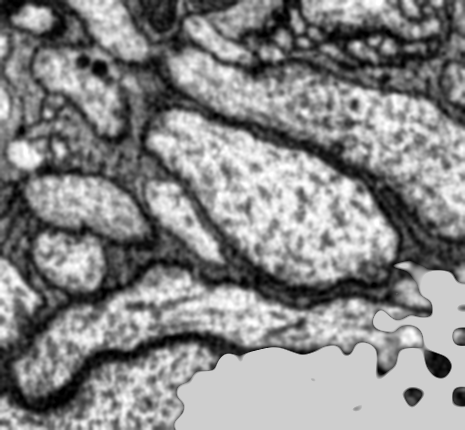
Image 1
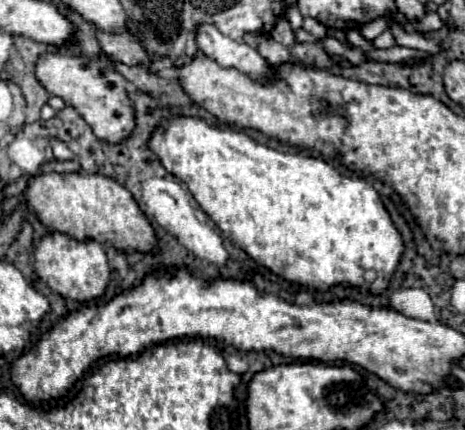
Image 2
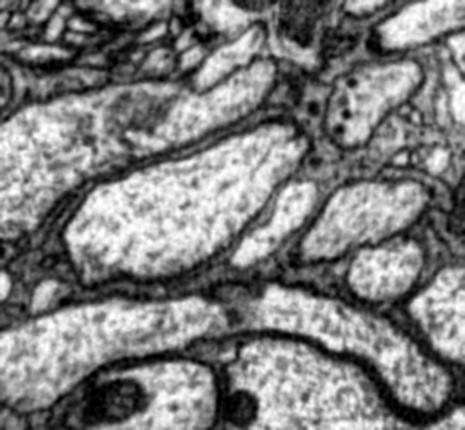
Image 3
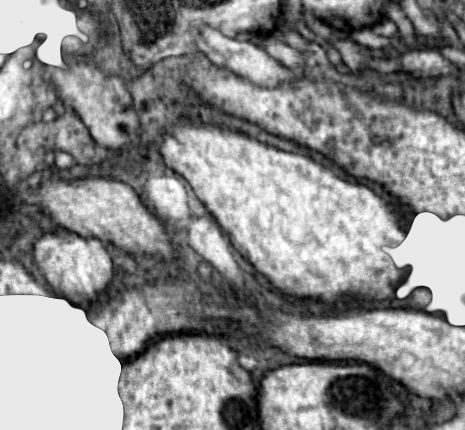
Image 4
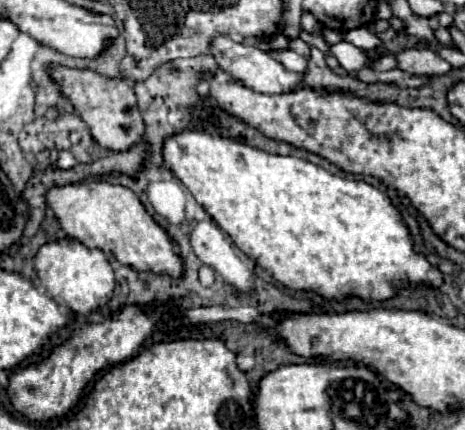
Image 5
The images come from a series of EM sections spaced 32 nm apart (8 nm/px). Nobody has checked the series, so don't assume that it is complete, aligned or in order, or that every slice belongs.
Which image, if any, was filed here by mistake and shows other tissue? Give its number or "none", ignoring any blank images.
none

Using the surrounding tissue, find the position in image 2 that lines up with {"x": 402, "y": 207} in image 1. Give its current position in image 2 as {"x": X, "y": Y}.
{"x": 405, "y": 213}

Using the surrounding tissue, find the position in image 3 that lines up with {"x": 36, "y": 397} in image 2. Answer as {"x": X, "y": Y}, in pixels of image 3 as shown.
{"x": 429, "y": 405}

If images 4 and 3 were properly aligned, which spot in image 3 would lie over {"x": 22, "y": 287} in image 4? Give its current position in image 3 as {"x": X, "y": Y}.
{"x": 437, "y": 294}

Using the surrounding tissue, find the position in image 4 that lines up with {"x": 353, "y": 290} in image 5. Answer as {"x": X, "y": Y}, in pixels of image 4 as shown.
{"x": 354, "y": 296}

